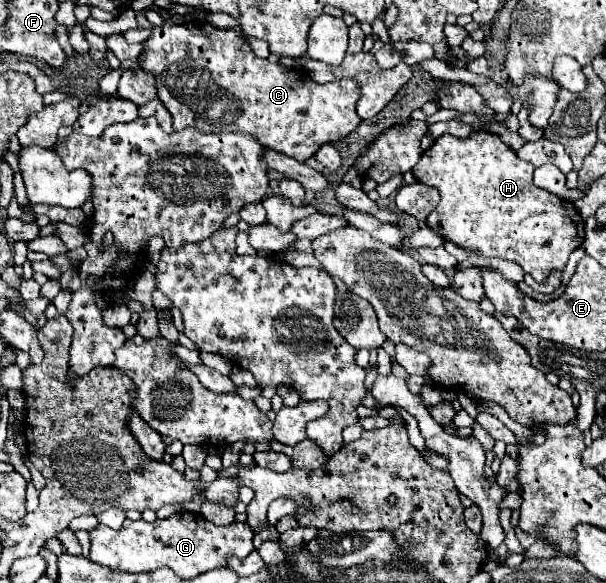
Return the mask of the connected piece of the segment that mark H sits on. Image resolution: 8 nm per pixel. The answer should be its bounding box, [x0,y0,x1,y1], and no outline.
[412,131,584,281]

